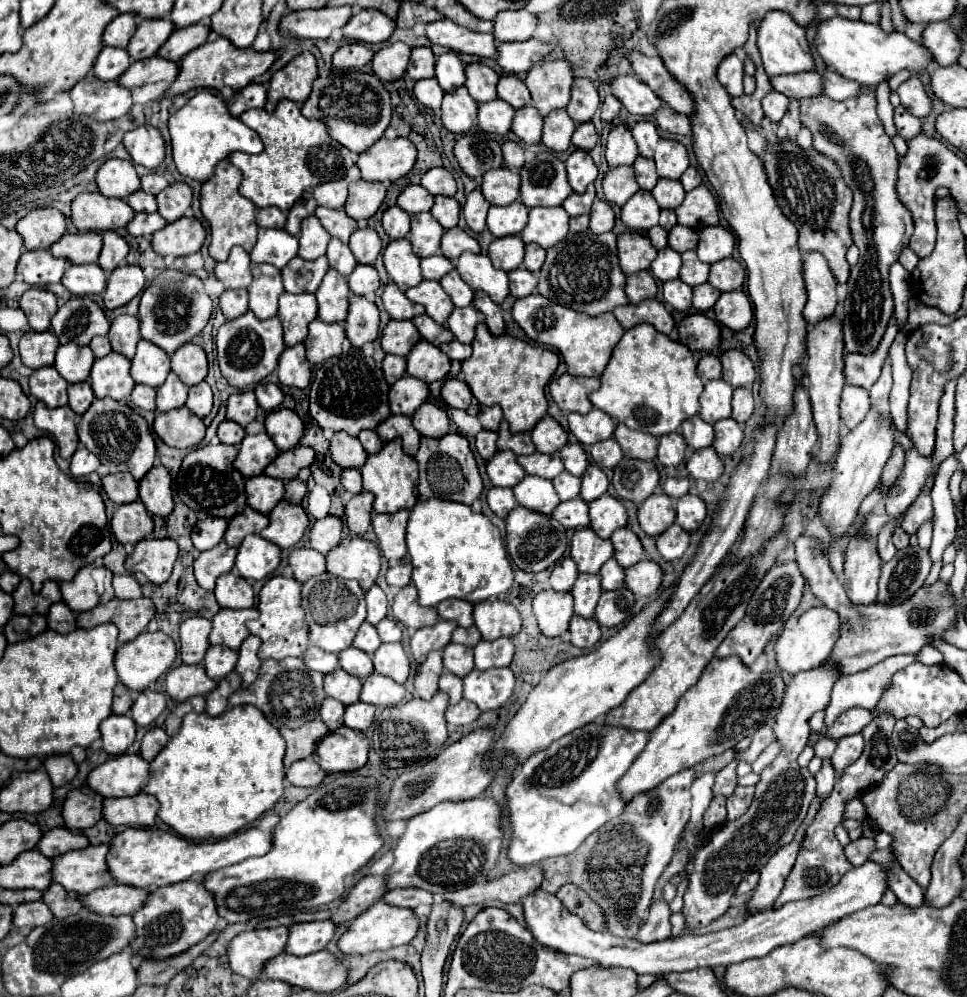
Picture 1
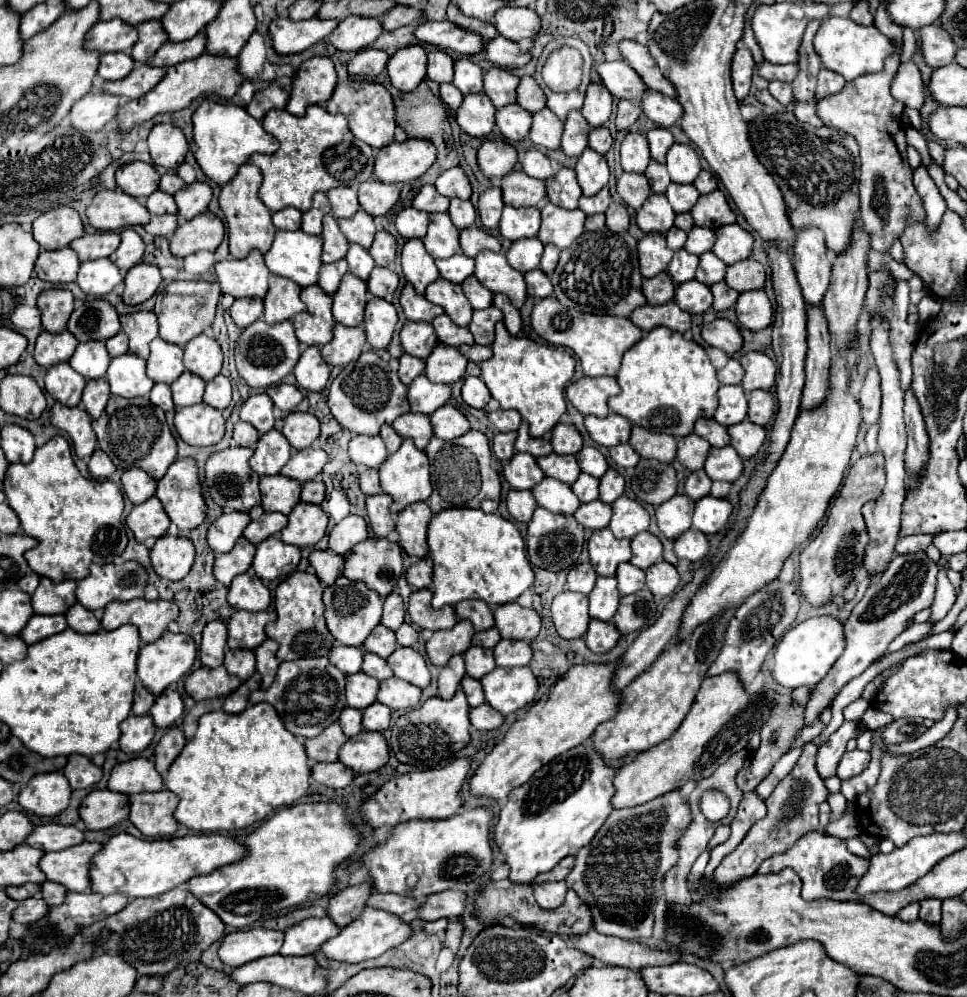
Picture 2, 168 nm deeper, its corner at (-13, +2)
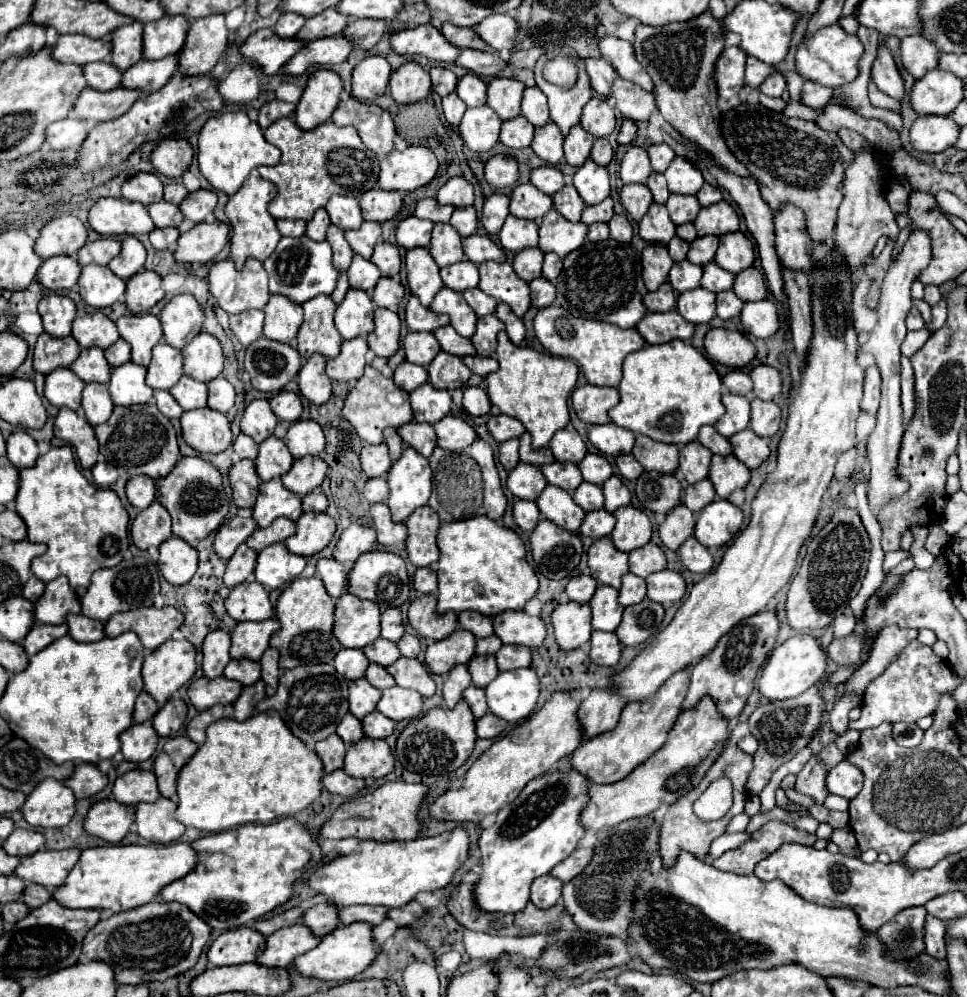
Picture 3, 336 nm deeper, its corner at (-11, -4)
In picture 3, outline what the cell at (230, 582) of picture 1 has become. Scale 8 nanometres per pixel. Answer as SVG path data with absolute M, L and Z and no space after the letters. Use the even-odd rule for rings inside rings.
M256 581L236 585L226 599L226 609L236 621L264 621L274 615L268 591Z

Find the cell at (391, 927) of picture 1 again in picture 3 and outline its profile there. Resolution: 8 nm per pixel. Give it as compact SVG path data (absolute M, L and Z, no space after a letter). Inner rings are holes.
M350 923L340 925L332 933L324 935L320 939L320 945L312 951L296 957L294 965L296 969L306 977L318 977L318 979L334 979L334 981L352 981L356 975L366 971L378 957L380 947L376 945L372 937L372 925L368 923Z

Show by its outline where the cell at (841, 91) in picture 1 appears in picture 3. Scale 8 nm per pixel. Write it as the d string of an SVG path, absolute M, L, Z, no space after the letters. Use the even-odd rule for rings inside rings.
M806 81L802 87L802 103L812 109L828 105L832 95L834 95L834 89L828 89L826 85L816 85L814 81Z

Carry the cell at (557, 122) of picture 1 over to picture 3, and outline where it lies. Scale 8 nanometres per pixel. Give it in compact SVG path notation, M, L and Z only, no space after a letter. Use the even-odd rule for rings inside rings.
M574 125L572 133L568 133L568 137L564 139L564 161L574 167L584 165L584 161L590 155L592 143L594 143L594 137L586 133L580 125Z

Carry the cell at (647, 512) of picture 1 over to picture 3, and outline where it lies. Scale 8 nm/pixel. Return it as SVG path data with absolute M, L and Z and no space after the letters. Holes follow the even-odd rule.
M676 505L666 513L664 523L658 527L662 543L676 551L694 533L694 513L686 505Z

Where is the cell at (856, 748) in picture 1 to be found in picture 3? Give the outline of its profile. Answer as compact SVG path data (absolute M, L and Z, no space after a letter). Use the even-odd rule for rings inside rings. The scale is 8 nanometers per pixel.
M840 761L836 767L832 767L828 771L826 787L834 795L852 799L860 793L862 781L864 781L862 773L860 773L860 769L856 769L856 765L852 765L850 761Z

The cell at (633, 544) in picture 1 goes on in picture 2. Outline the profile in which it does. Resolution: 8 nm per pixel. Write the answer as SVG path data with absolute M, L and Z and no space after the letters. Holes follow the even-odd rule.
M638 533L632 539L632 559L630 559L632 565L648 569L660 559L662 559L662 543L658 537L654 537L652 533Z

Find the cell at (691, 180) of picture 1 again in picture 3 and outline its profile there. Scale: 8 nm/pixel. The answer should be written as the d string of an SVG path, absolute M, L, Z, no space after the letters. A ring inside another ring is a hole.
M704 183L704 185L700 187L700 191L696 193L696 197L698 197L700 205L706 207L706 205L712 205L712 203L720 201L720 199L722 199L722 191L720 191L718 187L712 187L710 183Z

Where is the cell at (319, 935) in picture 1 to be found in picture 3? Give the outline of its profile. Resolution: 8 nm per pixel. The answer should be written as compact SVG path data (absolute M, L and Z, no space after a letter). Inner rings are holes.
M298 923L284 927L266 937L266 949L256 961L266 967L290 967L298 955L314 949L318 941L320 937L316 937L306 925Z

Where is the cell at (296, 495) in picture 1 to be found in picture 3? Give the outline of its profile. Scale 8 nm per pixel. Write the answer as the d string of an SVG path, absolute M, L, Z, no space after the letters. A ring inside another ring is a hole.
M312 491L308 495L302 497L302 511L326 511L328 507L328 499L324 493L318 493L318 491Z

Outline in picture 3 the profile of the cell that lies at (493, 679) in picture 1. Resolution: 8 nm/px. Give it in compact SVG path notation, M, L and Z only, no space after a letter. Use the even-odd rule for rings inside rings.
M530 667L504 671L486 687L488 709L508 723L526 719L534 711L538 695L540 683Z

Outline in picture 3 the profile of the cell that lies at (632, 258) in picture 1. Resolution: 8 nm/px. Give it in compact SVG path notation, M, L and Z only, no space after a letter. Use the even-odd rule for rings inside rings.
M648 245L642 251L642 279L648 291L654 291L668 279L668 271L674 261L664 245Z

